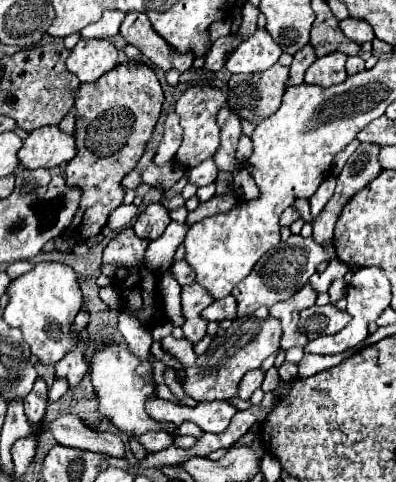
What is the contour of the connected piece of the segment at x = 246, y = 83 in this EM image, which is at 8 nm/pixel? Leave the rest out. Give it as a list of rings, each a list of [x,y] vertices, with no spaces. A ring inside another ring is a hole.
[[[280,64],[260,74],[232,74],[232,78],[228,80],[228,102],[226,104],[242,120],[248,120],[252,126],[258,126],[260,120],[272,116],[280,108],[286,88],[288,88],[288,68]]]

